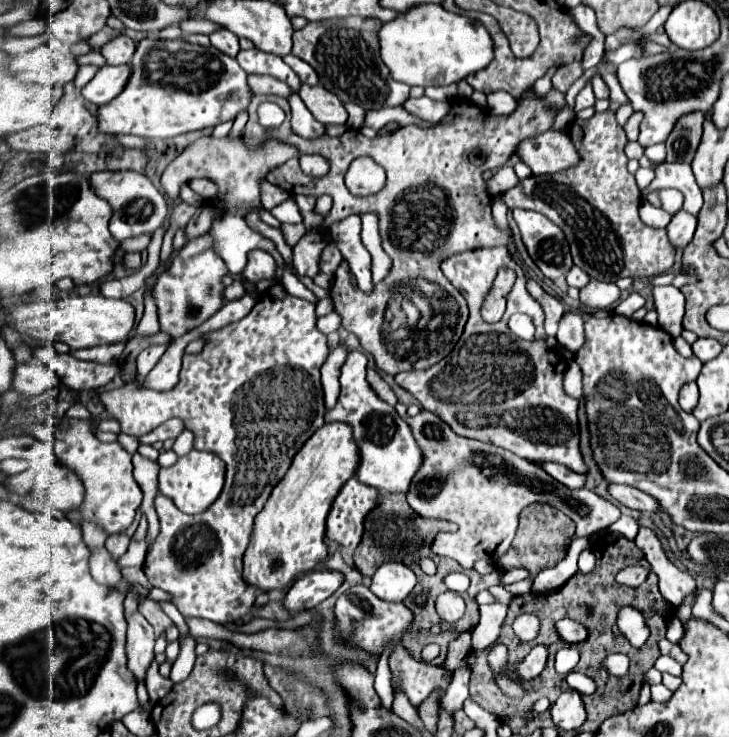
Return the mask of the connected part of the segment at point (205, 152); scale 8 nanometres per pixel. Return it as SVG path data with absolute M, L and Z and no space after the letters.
M200 137L192 145L188 145L161 176L161 185L171 199L180 196L180 189L183 183L198 177L212 179L218 183L220 191L212 199L212 205L226 211L232 207L240 209L250 209L250 207L260 207L260 179L266 177L266 173L278 165L282 165L286 159L296 157L298 151L282 141L266 141L258 151L250 151L242 139L214 139L214 137Z

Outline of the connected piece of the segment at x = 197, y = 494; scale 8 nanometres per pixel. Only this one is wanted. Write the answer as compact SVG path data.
M190 451L188 455L180 457L172 467L160 469L158 493L174 499L174 503L184 513L202 513L218 499L224 485L224 475L226 475L226 465L218 455L208 451Z

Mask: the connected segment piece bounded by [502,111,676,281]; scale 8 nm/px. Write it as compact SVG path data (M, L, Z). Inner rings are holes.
M612 111L596 113L594 117L582 121L576 119L570 125L568 131L572 143L576 145L578 153L582 155L582 161L566 171L554 173L554 175L534 175L530 179L520 181L514 189L502 193L502 199L510 209L520 207L520 209L532 209L542 215L546 215L552 223L556 223L564 233L570 243L572 259L574 265L584 269L592 279L598 281L618 281L620 277L652 277L666 273L672 263L674 263L674 253L676 249L672 247L666 229L654 229L648 227L640 221L638 217L638 207L642 201L640 189L636 185L634 175L628 173L626 169L626 155L624 155L624 145L628 143L624 129L616 123L616 117Z

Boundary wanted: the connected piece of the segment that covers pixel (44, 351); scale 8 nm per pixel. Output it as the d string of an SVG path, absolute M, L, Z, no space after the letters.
M46 343L38 349L34 349L32 359L54 369L58 373L62 385L66 385L68 389L74 389L74 391L102 387L108 381L112 381L116 375L122 373L122 367L118 367L118 365L88 363L88 361L80 361L80 359L72 357L70 353L58 353L52 343Z

